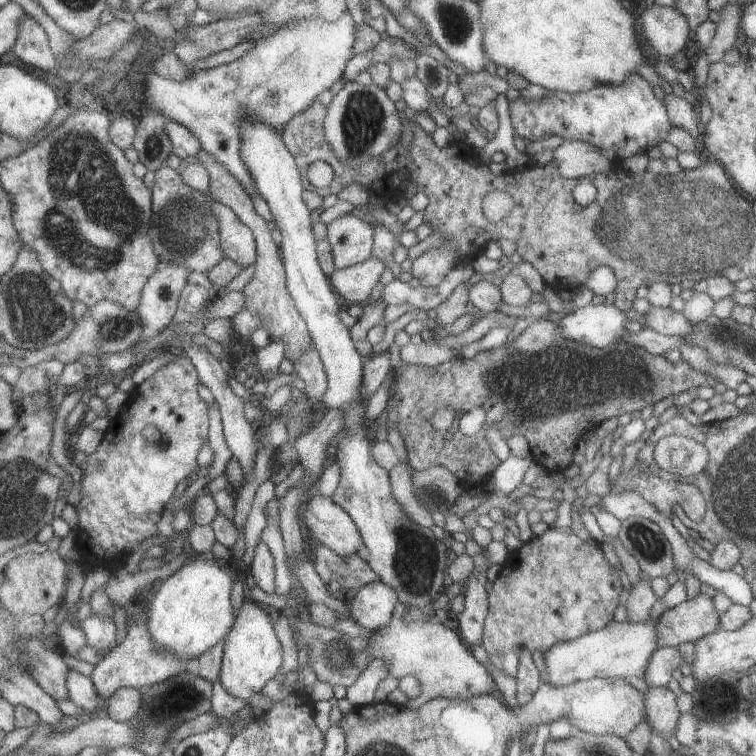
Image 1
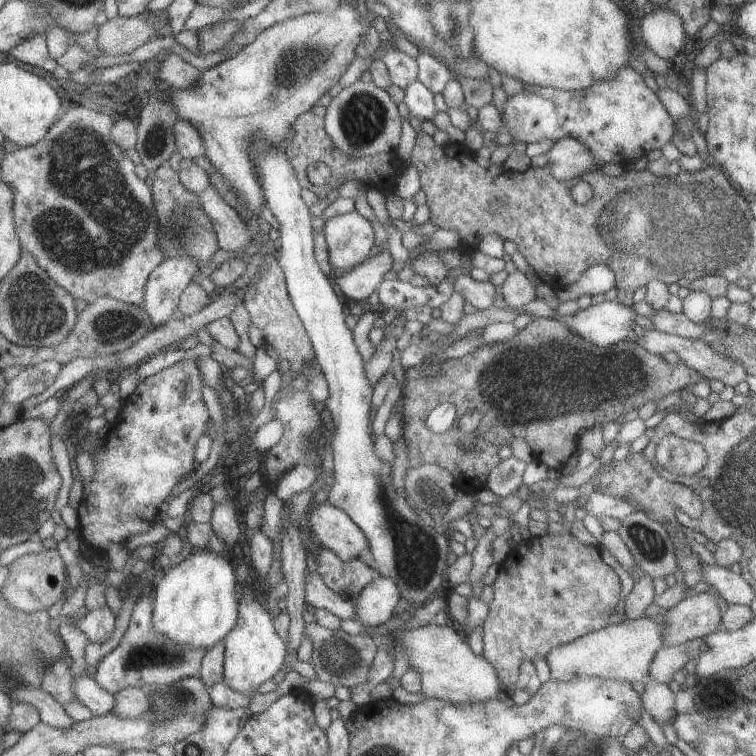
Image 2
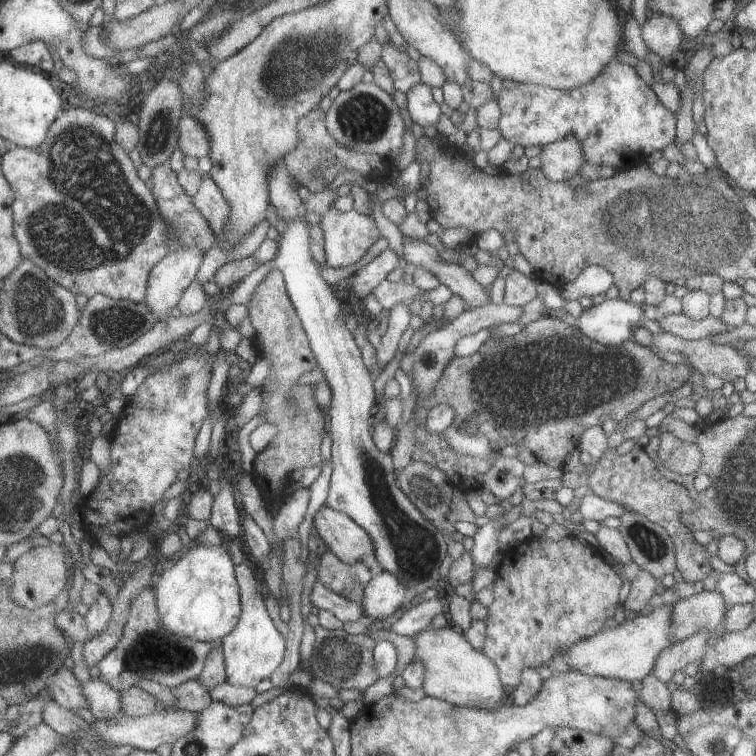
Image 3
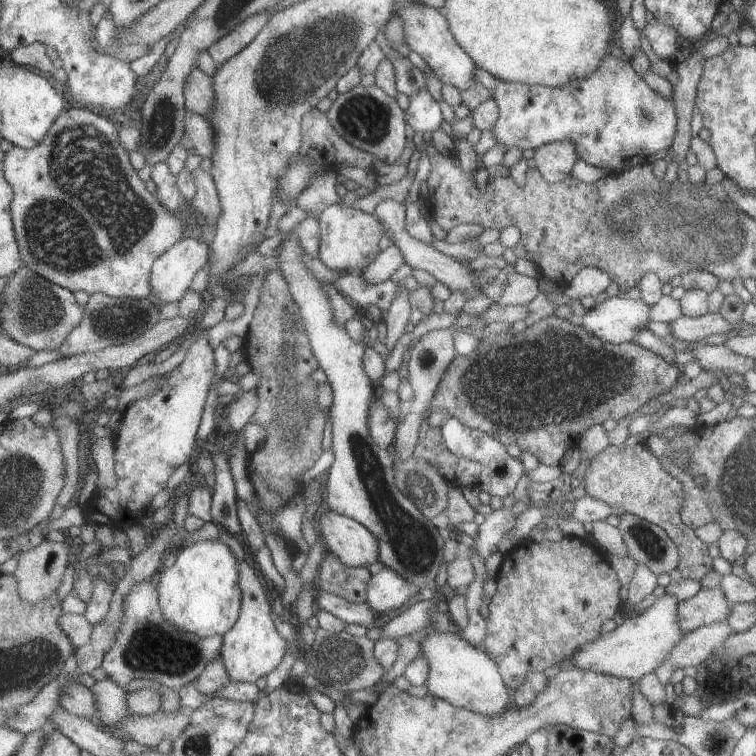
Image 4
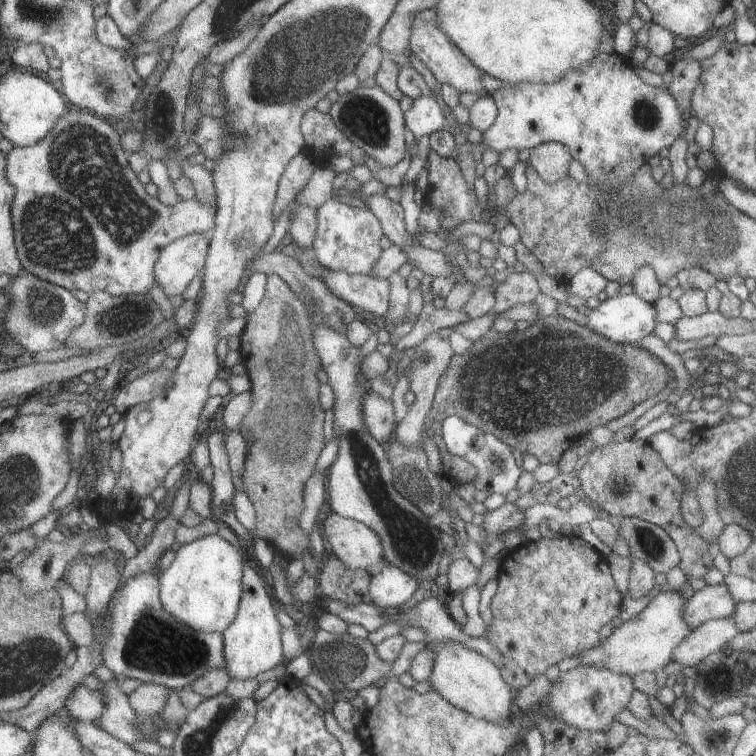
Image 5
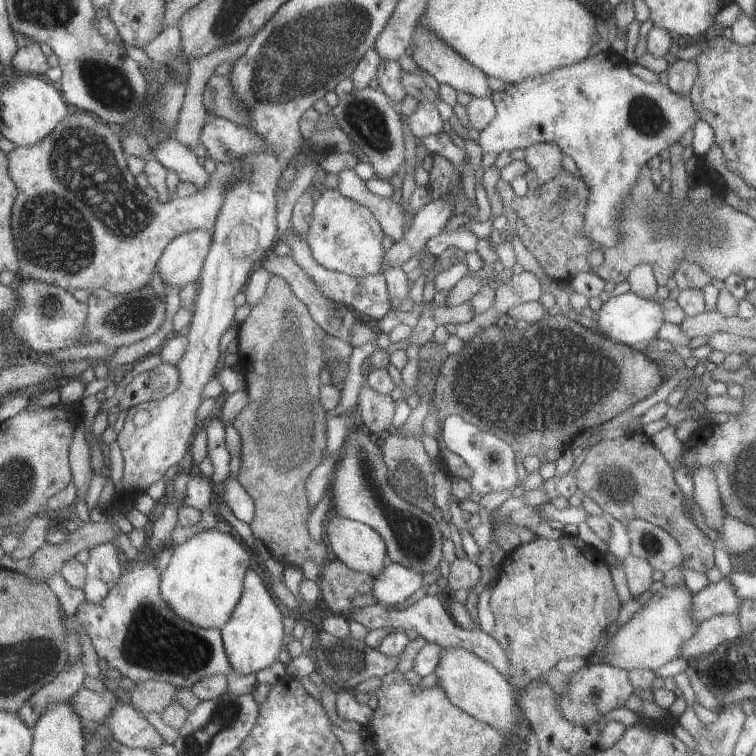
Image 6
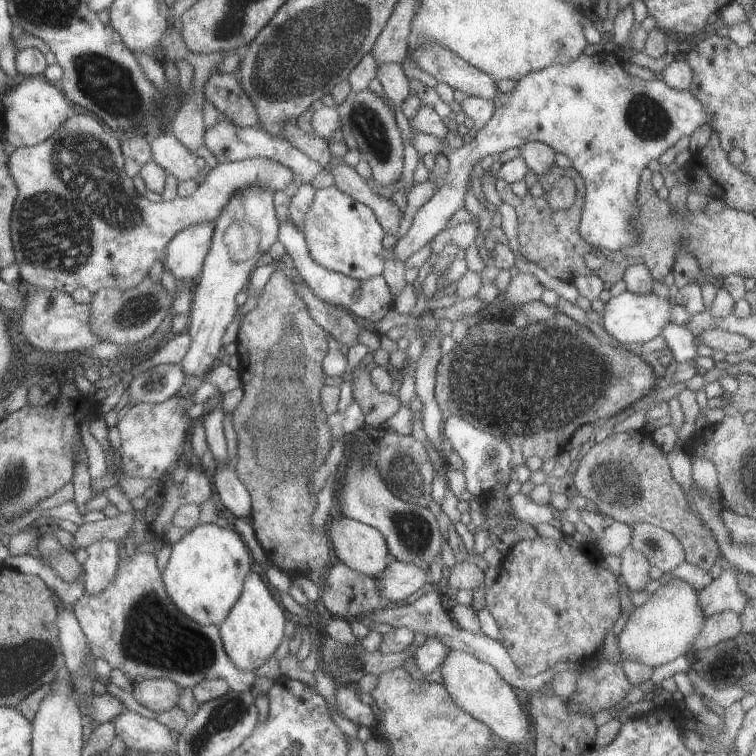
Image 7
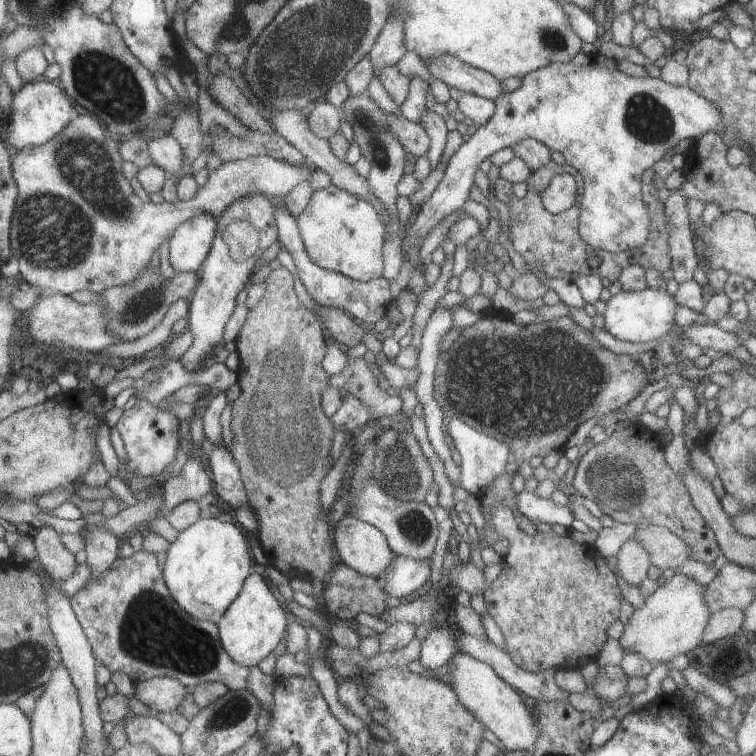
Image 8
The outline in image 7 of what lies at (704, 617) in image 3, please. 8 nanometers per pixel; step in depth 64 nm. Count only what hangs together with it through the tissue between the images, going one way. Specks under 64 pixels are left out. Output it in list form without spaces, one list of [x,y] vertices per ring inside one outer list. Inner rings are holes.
[[[733,567],[723,570],[716,580],[697,592],[697,600],[705,618],[728,610],[742,613],[750,598],[740,590],[740,574]]]

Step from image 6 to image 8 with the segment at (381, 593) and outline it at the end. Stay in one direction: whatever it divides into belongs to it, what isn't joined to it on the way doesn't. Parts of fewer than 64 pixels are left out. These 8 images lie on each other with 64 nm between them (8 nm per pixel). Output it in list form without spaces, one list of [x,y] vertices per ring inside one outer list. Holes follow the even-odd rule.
[[[396,555],[386,572],[386,590],[389,597],[405,600],[406,596],[422,587],[431,578],[430,558],[412,559]]]

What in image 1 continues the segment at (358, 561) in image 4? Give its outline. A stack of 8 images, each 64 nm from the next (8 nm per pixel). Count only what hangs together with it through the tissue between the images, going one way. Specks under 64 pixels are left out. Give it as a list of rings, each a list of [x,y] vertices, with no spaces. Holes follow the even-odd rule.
[[[323,494],[306,501],[302,522],[320,542],[340,557],[355,554],[363,539],[350,516],[330,496]]]

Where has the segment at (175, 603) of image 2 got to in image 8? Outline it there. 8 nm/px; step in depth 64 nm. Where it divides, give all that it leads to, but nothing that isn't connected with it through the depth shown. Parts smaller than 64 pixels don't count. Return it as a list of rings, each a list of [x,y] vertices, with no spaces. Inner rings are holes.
[[[202,518],[197,524],[180,534],[178,540],[171,544],[168,552],[169,559],[165,566],[165,580],[172,595],[185,610],[196,619],[220,623],[226,612],[245,590],[246,582],[252,574],[259,570],[256,558],[252,552],[252,545],[246,530],[238,523],[228,524],[218,518]]]

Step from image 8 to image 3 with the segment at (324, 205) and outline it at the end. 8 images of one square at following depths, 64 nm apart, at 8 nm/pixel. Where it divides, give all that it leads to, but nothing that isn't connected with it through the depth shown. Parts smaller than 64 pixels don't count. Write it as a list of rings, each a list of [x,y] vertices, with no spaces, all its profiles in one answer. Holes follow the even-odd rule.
[[[330,208],[321,216],[319,226],[323,231],[325,266],[333,269],[344,268],[356,264],[381,238],[373,216],[359,214],[354,209],[349,212],[341,212],[336,210],[336,208]]]

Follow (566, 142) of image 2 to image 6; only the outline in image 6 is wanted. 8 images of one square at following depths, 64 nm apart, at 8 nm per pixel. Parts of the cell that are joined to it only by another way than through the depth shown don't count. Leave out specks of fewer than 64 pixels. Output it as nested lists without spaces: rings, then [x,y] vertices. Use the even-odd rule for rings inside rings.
[[[535,143],[524,149],[524,161],[535,173],[538,184],[544,185],[555,178],[564,168],[561,164],[563,153],[549,143]]]

